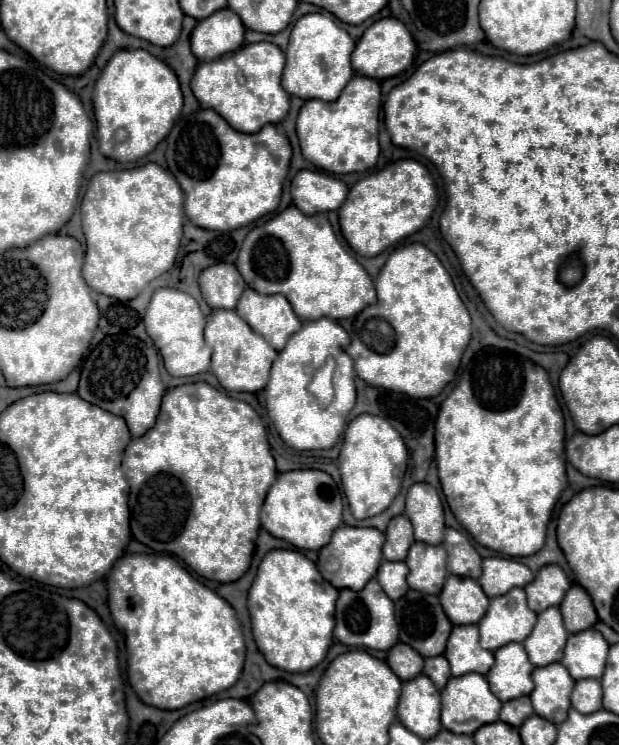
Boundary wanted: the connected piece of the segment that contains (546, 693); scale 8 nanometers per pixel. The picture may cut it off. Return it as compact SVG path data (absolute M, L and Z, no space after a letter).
M560 662L534 668L532 672L534 690L530 694L534 712L548 718L554 724L564 722L570 708L570 694L574 688L574 678L564 670Z

